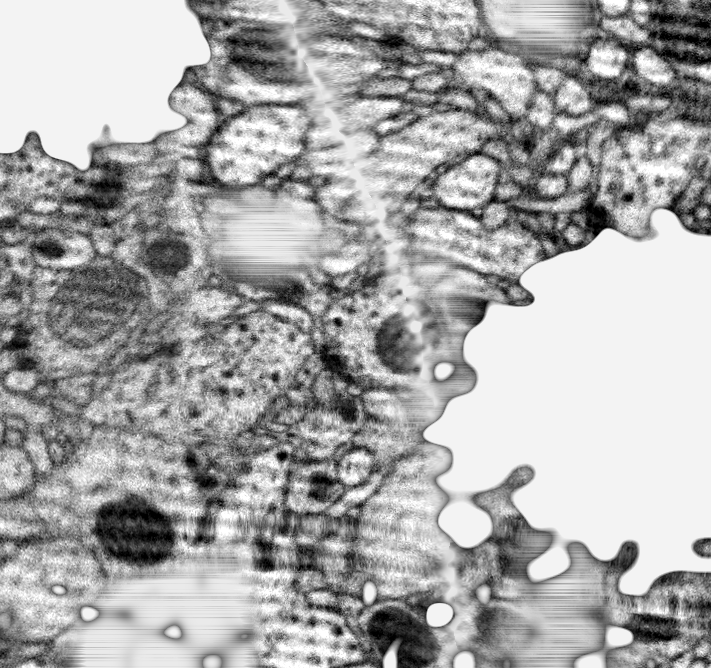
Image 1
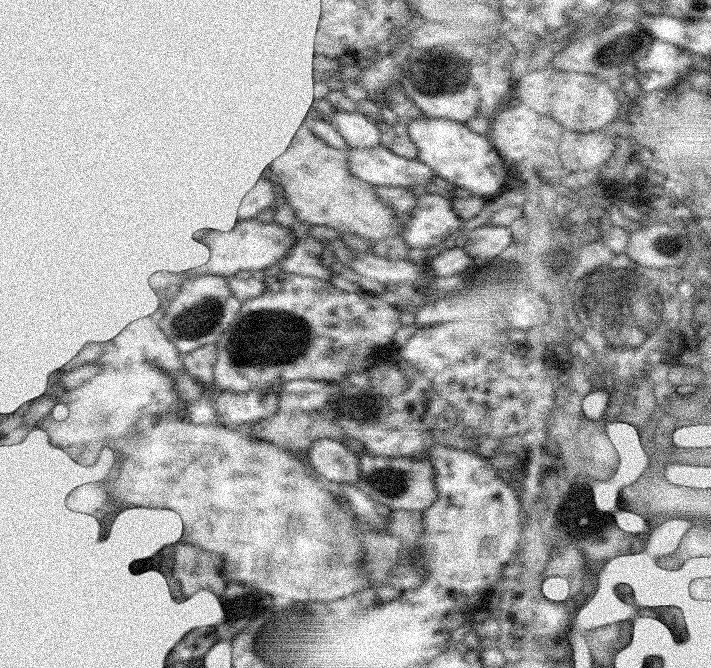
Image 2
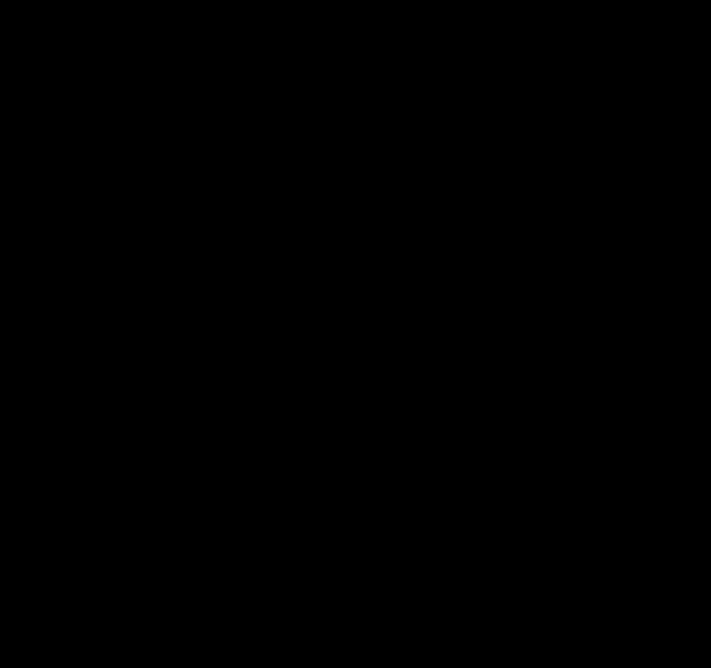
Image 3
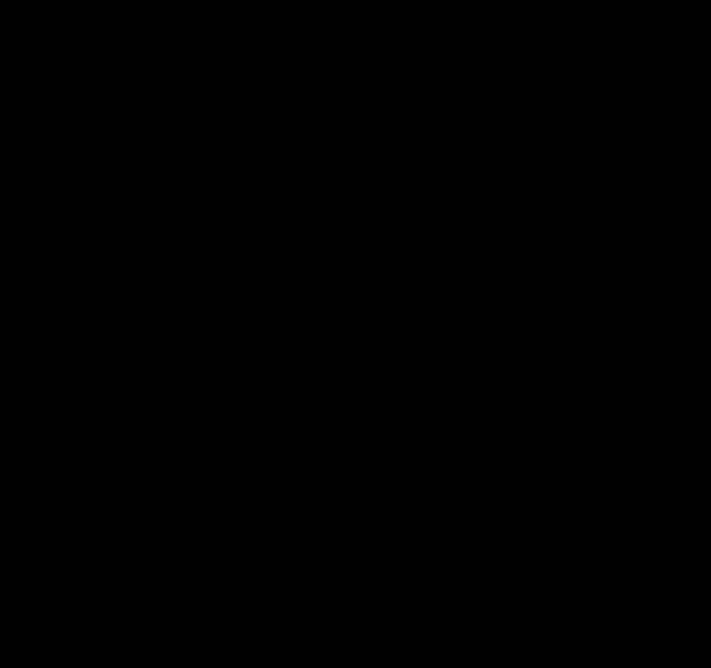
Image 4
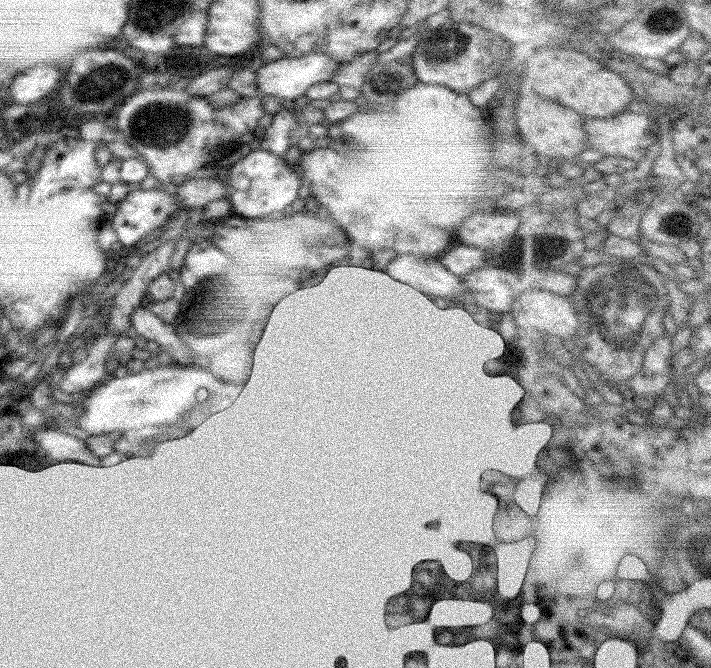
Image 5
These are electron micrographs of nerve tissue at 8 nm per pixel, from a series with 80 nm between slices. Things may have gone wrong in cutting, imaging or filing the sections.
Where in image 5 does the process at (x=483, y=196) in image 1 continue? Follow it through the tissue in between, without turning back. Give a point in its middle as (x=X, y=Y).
(x=272, y=186)

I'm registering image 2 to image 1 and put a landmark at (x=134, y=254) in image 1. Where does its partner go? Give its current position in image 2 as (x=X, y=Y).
(x=587, y=255)

